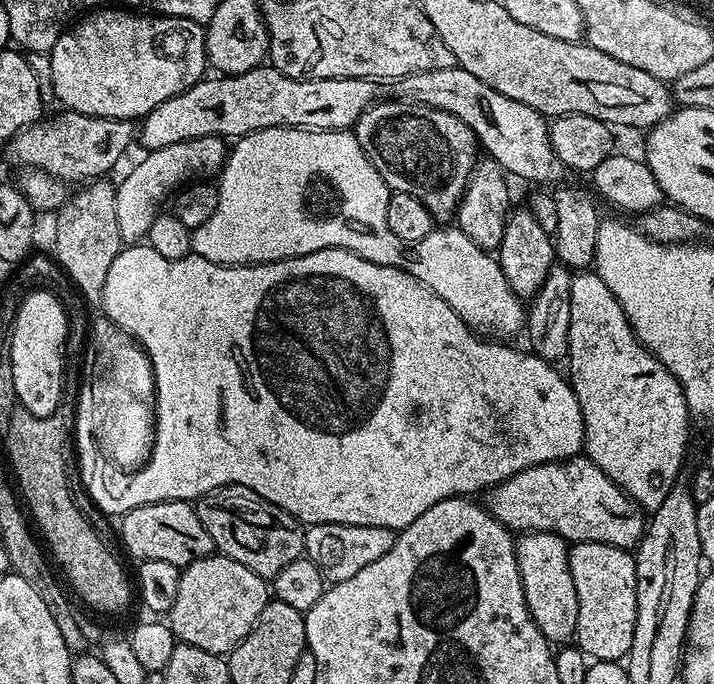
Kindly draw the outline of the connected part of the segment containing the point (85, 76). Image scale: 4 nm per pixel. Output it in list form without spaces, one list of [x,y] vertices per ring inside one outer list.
[[[106,8],[81,15],[71,27],[60,33],[58,42],[54,42],[52,47],[54,94],[67,111],[136,122],[154,110],[158,102],[166,102],[166,98],[174,98],[205,79],[208,68],[204,46],[205,25],[177,16],[137,14],[132,10],[115,12],[112,8]]]

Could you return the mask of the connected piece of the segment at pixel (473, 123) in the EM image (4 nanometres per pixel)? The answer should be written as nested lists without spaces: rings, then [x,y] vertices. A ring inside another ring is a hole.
[[[458,66],[426,70],[402,77],[391,88],[391,95],[401,101],[449,112],[454,118],[466,122],[476,135],[479,147],[483,151],[485,148],[488,151],[485,153],[499,162],[509,177],[529,180],[536,184],[532,186],[556,186],[563,181],[560,179],[566,175],[566,169],[558,154],[554,154],[554,146],[550,146],[549,121],[526,106],[526,102],[514,102],[514,98],[506,98],[506,94],[498,94],[498,90],[486,86],[486,82],[478,82],[470,70]]]

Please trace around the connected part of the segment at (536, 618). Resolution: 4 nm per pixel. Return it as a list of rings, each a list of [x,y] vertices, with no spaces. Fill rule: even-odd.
[[[525,532],[516,540],[516,561],[533,622],[553,645],[564,646],[576,635],[578,594],[570,578],[569,541],[557,532]]]

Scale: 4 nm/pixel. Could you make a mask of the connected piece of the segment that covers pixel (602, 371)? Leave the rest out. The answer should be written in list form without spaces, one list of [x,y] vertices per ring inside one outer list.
[[[580,270],[570,282],[570,334],[568,335],[567,375],[578,398],[584,420],[583,451],[621,488],[631,500],[645,510],[654,510],[666,502],[666,494],[681,479],[684,451],[688,448],[690,417],[686,398],[678,378],[658,362],[651,350],[634,334],[618,298],[594,270]]]

